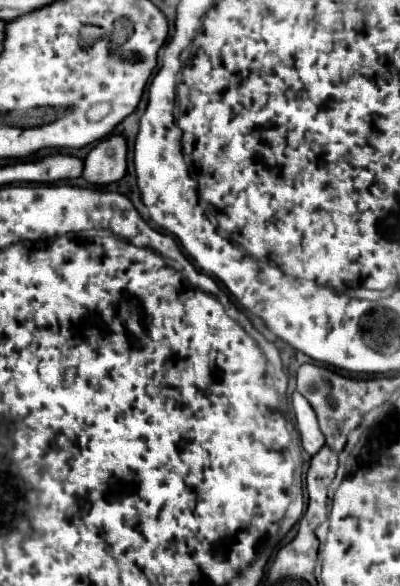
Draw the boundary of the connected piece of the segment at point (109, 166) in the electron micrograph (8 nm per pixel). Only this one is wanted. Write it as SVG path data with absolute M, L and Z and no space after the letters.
M122 134L100 140L84 160L84 180L96 186L118 182L126 174L128 142Z

